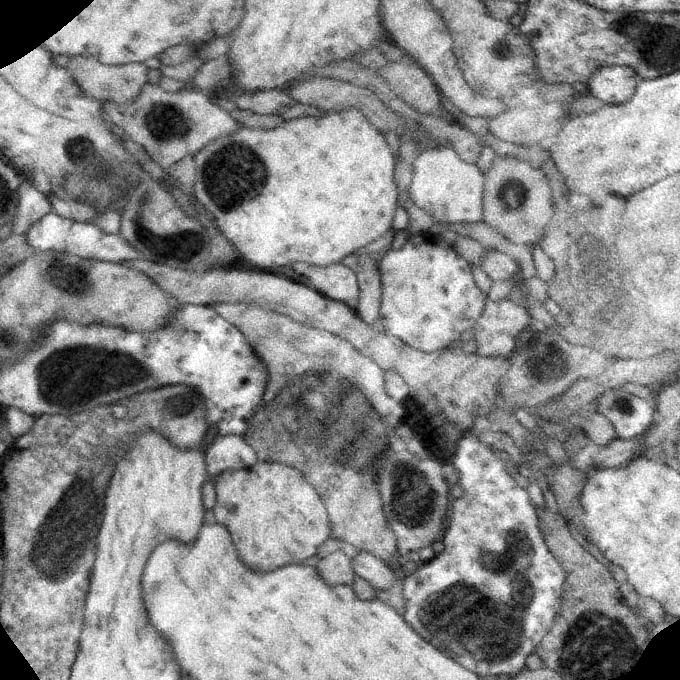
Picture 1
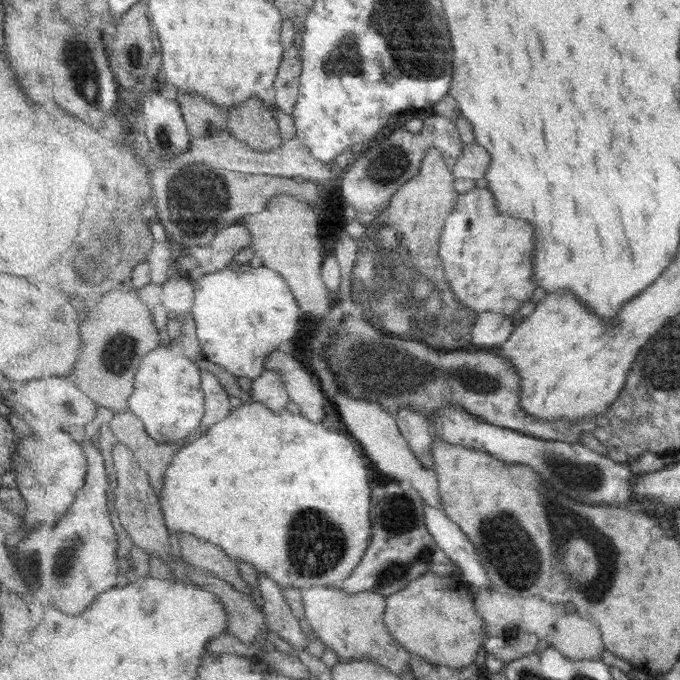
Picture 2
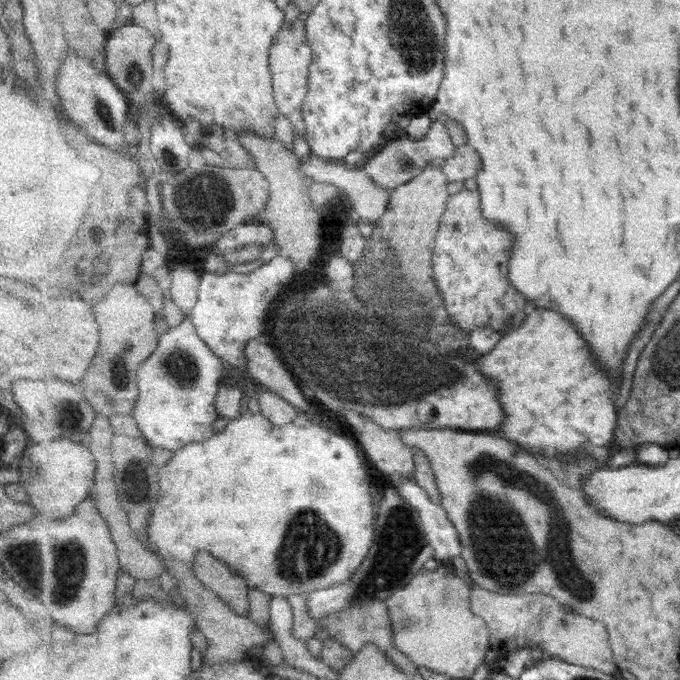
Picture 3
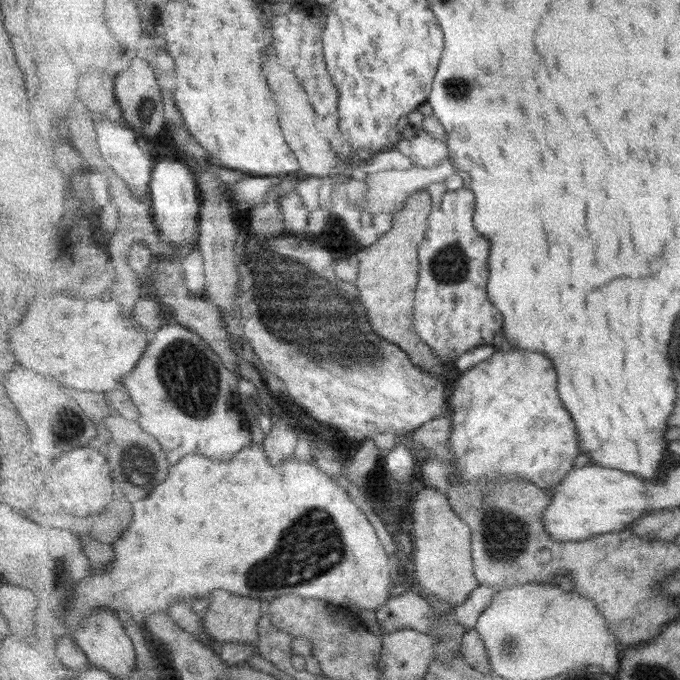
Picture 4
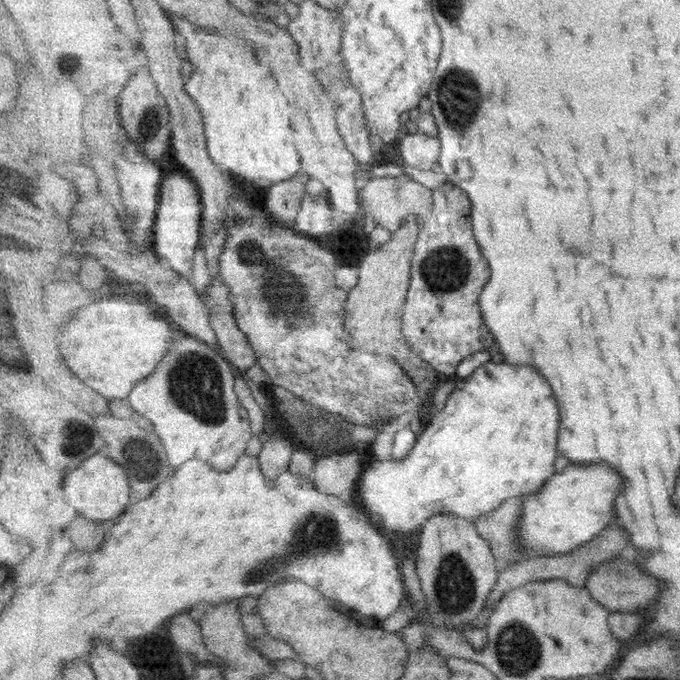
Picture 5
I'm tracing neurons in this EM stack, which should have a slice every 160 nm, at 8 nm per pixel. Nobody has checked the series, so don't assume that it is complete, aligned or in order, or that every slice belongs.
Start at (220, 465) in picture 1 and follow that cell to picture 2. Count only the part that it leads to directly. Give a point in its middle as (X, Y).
(492, 329)

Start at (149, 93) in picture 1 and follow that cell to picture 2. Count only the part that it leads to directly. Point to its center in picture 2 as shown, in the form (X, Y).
(353, 624)

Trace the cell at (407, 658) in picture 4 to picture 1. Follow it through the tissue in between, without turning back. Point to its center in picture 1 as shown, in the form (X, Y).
(120, 84)

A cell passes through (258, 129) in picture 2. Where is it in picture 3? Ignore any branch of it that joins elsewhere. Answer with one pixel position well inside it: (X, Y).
(290, 211)

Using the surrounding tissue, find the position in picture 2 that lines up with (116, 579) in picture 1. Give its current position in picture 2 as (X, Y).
(663, 289)

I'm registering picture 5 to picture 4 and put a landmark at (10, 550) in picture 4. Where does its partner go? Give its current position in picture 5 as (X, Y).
(7, 553)

